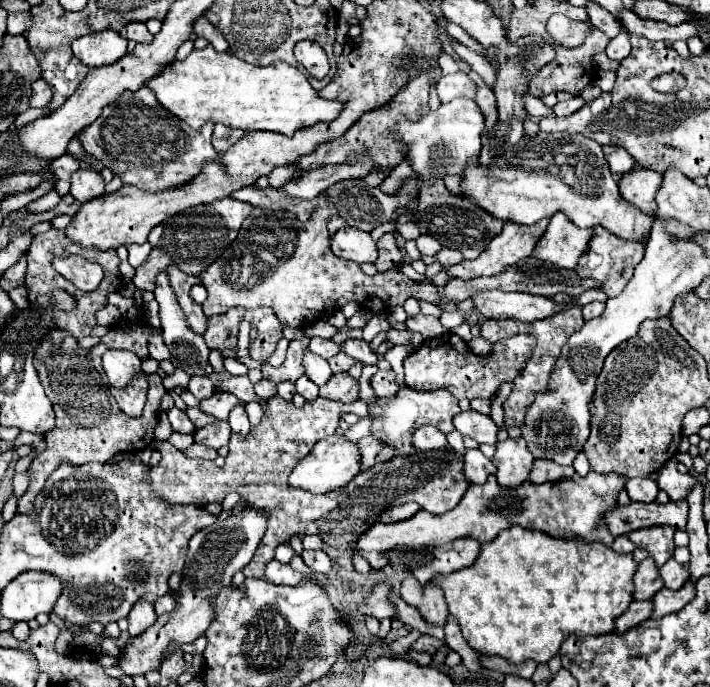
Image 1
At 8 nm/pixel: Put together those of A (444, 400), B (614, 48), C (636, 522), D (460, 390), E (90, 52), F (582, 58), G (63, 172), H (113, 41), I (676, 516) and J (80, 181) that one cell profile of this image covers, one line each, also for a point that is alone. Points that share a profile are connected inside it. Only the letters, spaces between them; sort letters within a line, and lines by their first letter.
A
B
C I
D
E H
F
G
J

